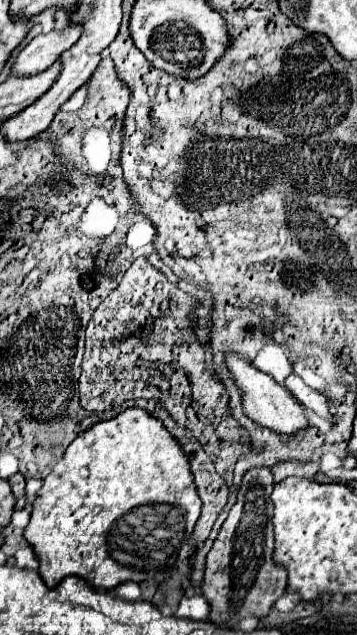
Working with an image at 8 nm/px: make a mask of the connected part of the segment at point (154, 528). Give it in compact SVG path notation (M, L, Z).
M127 409L123 413L119 413L115 419L109 421L101 421L97 425L93 425L91 429L87 429L85 433L81 433L65 451L63 459L51 469L51 473L43 479L43 487L39 489L39 499L33 507L33 515L31 521L25 529L25 539L31 543L31 547L37 553L37 559L41 563L39 567L39 575L43 577L47 587L57 587L61 583L61 579L65 579L67 575L75 575L85 579L91 587L95 589L113 589L123 581L151 581L155 577L159 577L161 573L165 573L167 569L171 569L179 557L181 547L185 545L185 541L189 539L195 521L199 517L201 511L201 499L197 495L195 483L193 483L193 475L189 471L189 461L183 455L179 443L169 435L169 431L163 427L163 423L155 417L151 417L147 411L143 409Z

